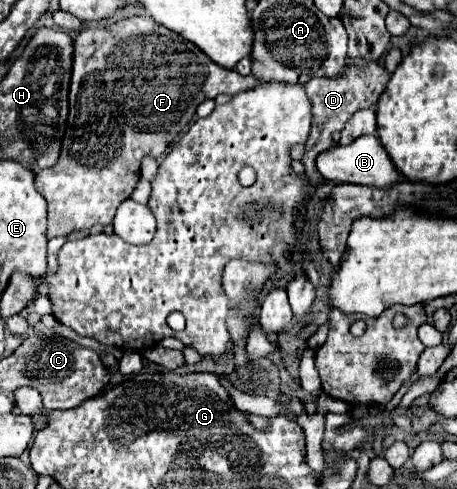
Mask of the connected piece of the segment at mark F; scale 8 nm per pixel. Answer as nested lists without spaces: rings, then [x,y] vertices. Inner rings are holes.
[[[134,16],[128,20],[118,20],[116,24],[108,26],[108,28],[86,28],[82,30],[76,40],[74,40],[74,52],[72,52],[72,80],[70,80],[70,128],[64,134],[62,140],[62,154],[56,166],[42,170],[40,174],[36,174],[36,190],[46,198],[48,202],[48,238],[54,236],[68,236],[74,230],[86,230],[92,228],[94,224],[112,224],[116,208],[120,206],[122,200],[130,198],[136,182],[138,182],[138,170],[140,170],[140,160],[146,154],[152,154],[154,158],[162,156],[164,150],[172,144],[172,140],[186,130],[186,126],[190,124],[190,120],[196,114],[196,108],[206,100],[206,98],[216,98],[218,94],[238,94],[244,90],[250,90],[254,86],[258,86],[260,82],[254,80],[254,76],[240,76],[236,70],[226,70],[218,64],[214,64],[206,54],[202,54],[202,50],[198,46],[194,46],[192,42],[184,40],[182,36],[178,36],[176,32],[170,32],[168,28],[160,26],[158,22],[154,22],[150,16]]]

